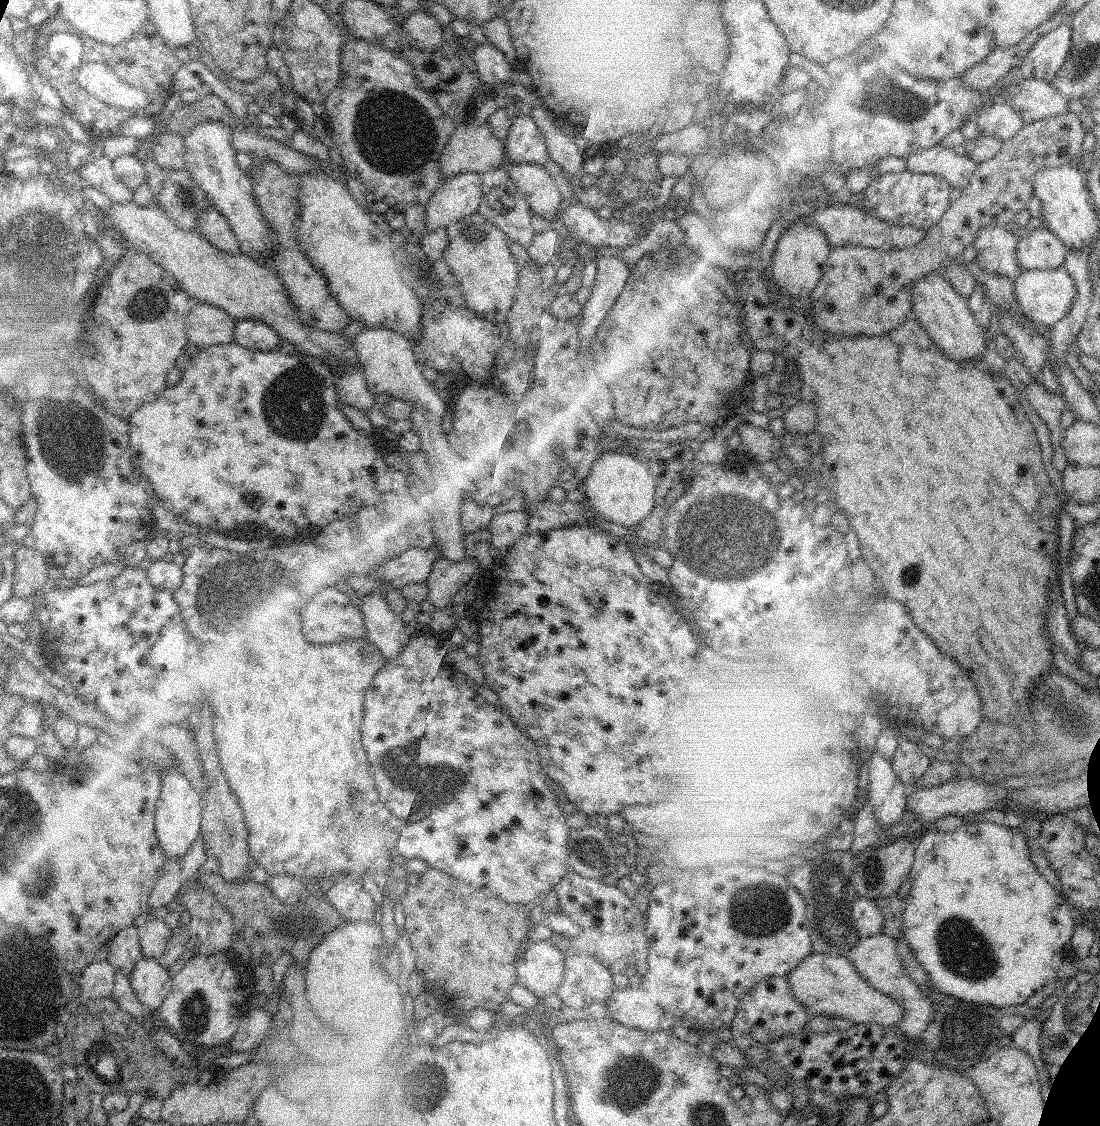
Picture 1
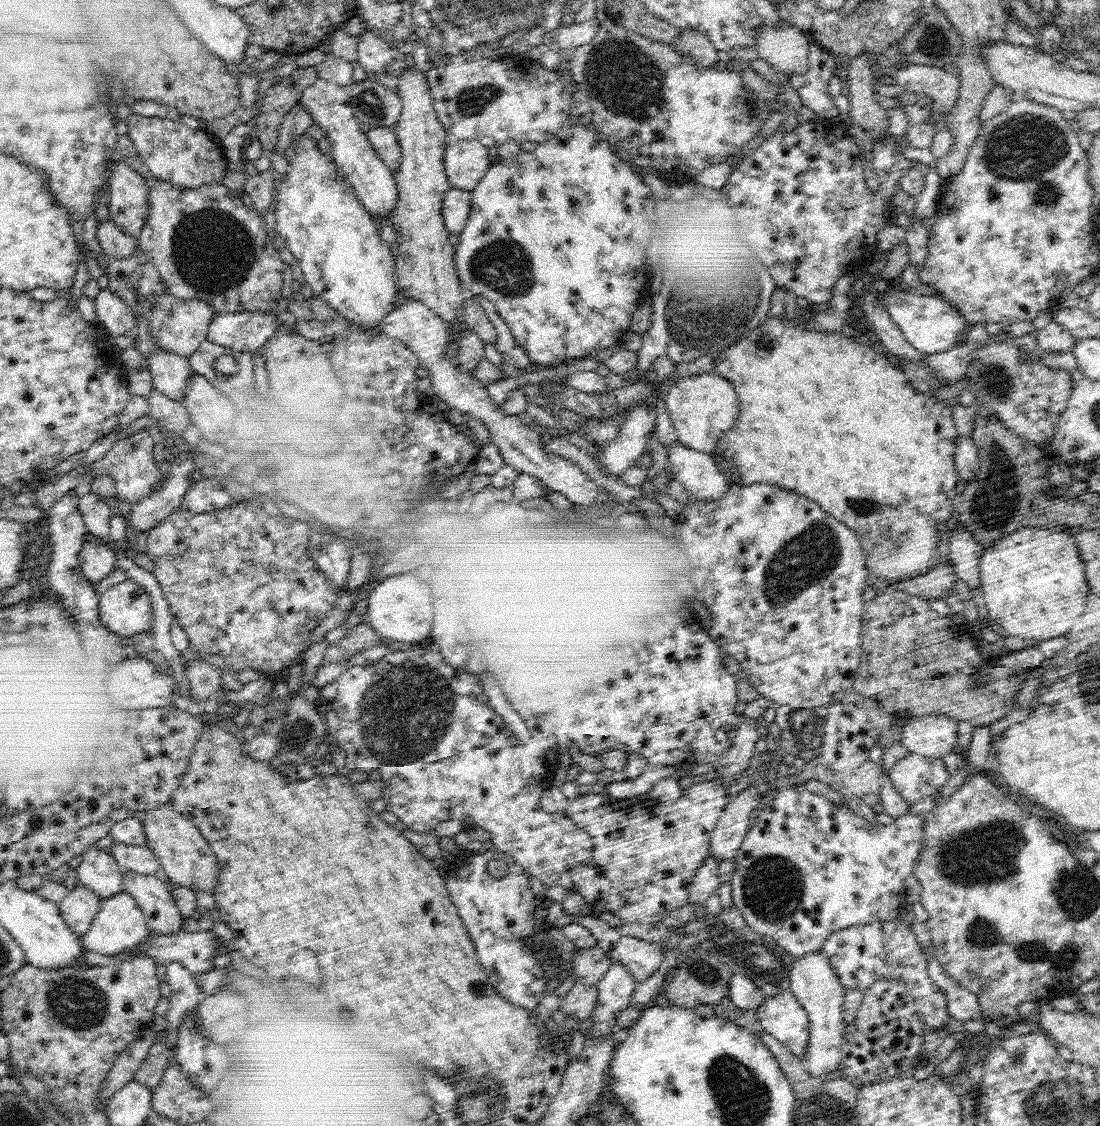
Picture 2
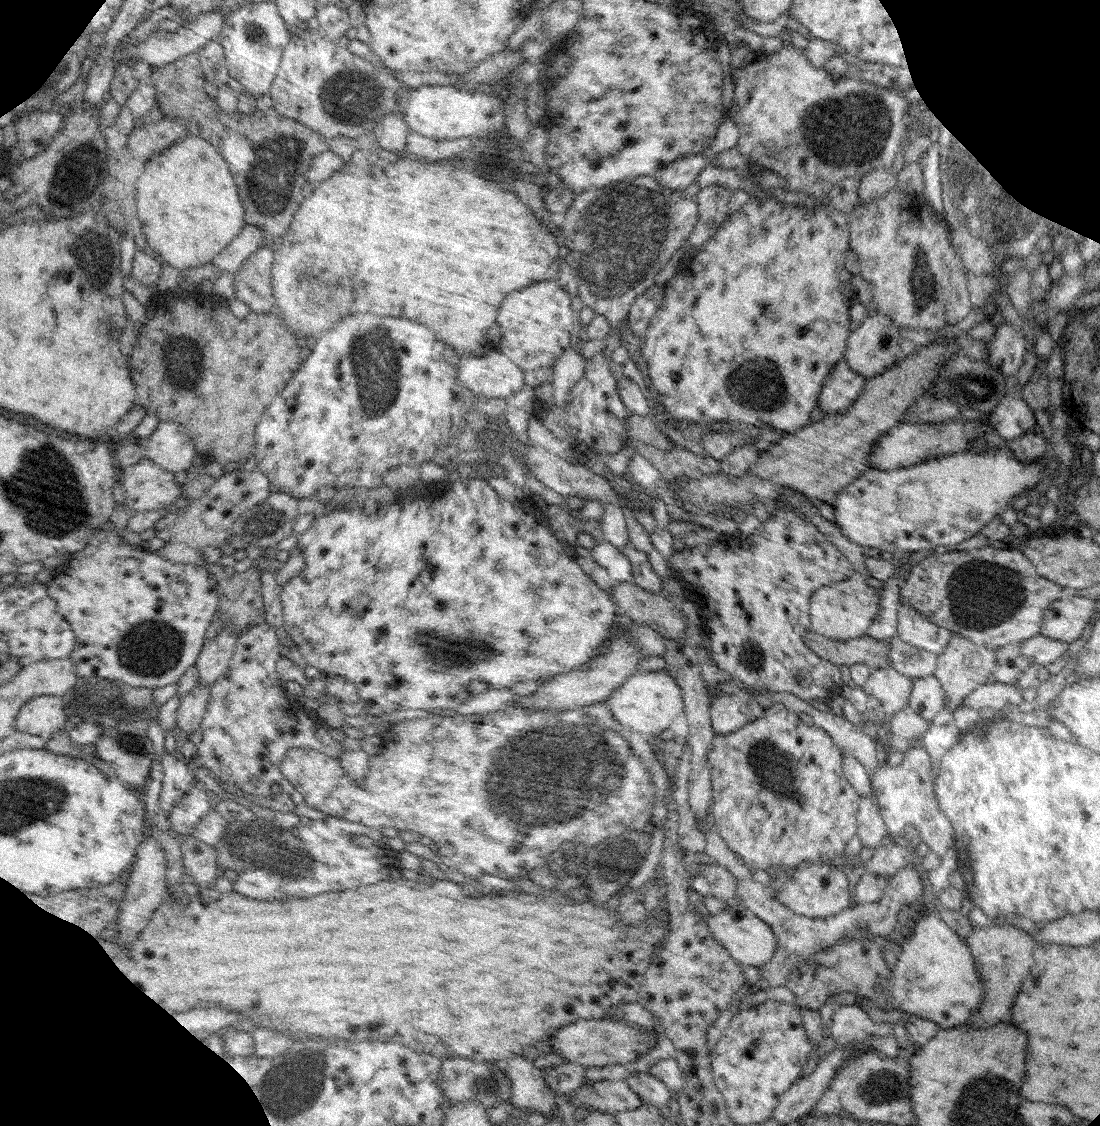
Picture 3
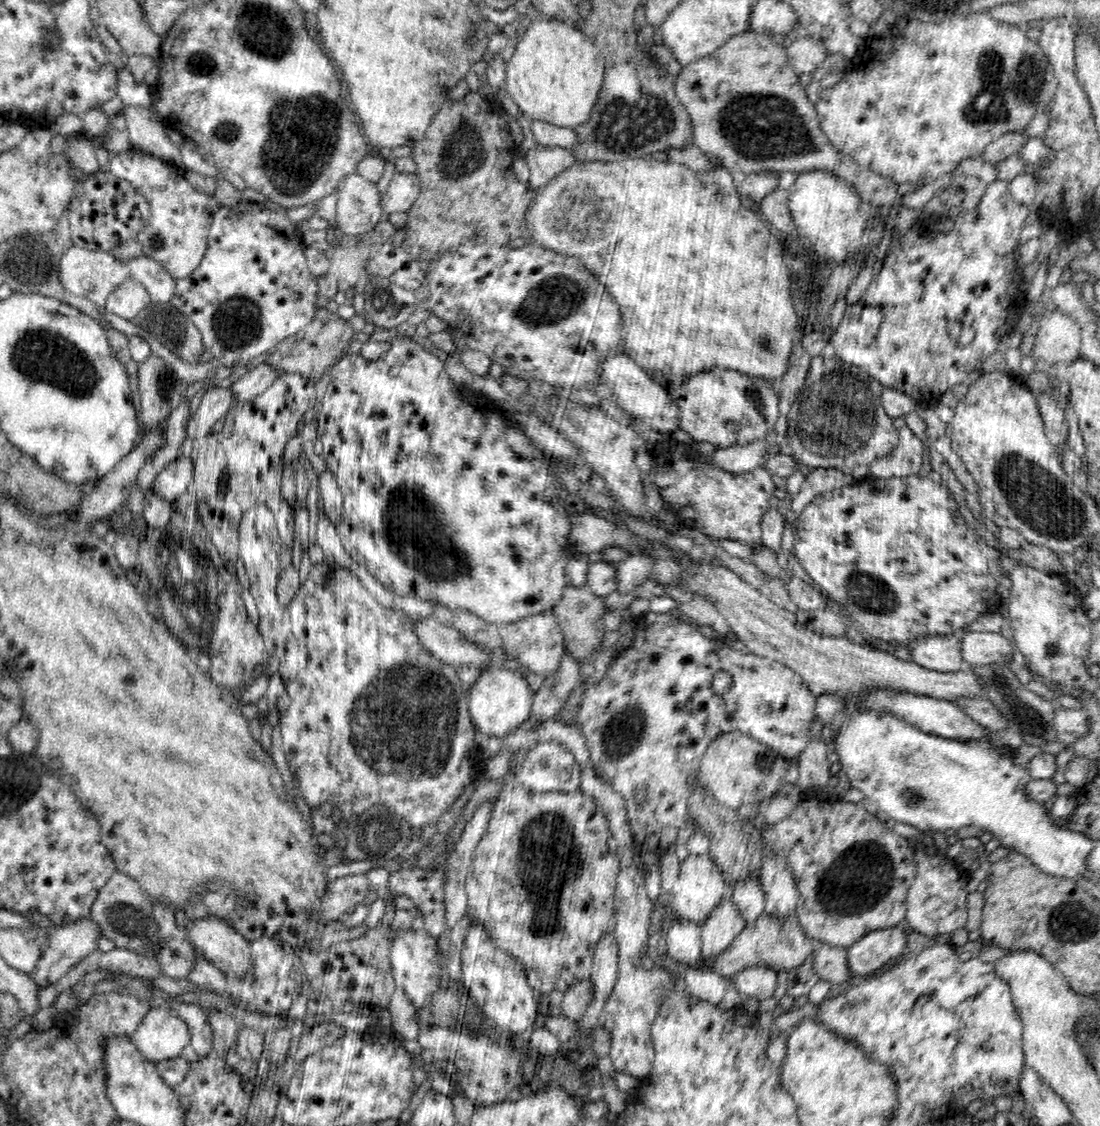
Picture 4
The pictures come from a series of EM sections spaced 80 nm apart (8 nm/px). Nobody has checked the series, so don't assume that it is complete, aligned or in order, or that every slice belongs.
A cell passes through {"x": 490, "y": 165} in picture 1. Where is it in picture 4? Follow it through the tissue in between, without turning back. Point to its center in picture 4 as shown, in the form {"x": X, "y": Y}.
{"x": 757, "y": 941}

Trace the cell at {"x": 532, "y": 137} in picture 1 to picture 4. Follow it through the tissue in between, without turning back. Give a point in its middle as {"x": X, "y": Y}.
{"x": 722, "y": 928}

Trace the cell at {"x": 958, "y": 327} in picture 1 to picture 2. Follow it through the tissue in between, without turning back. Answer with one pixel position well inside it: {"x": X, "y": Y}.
{"x": 183, "y": 854}

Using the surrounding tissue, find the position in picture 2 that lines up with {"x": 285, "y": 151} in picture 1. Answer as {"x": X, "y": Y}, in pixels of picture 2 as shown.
{"x": 279, "y": 168}

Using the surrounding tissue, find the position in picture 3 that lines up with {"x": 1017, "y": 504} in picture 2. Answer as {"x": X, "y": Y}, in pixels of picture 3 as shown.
{"x": 255, "y": 164}

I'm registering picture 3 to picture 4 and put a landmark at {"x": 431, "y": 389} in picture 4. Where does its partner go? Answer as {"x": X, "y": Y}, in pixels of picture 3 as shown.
{"x": 383, "y": 528}

